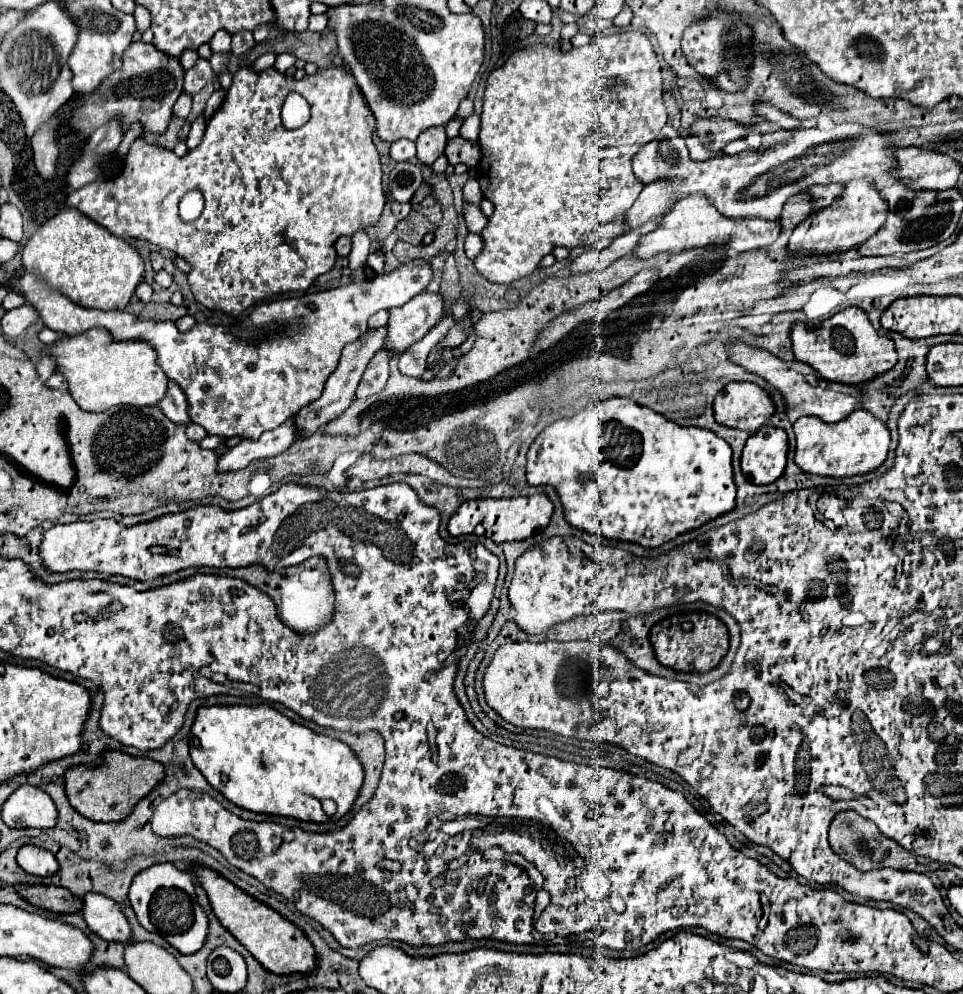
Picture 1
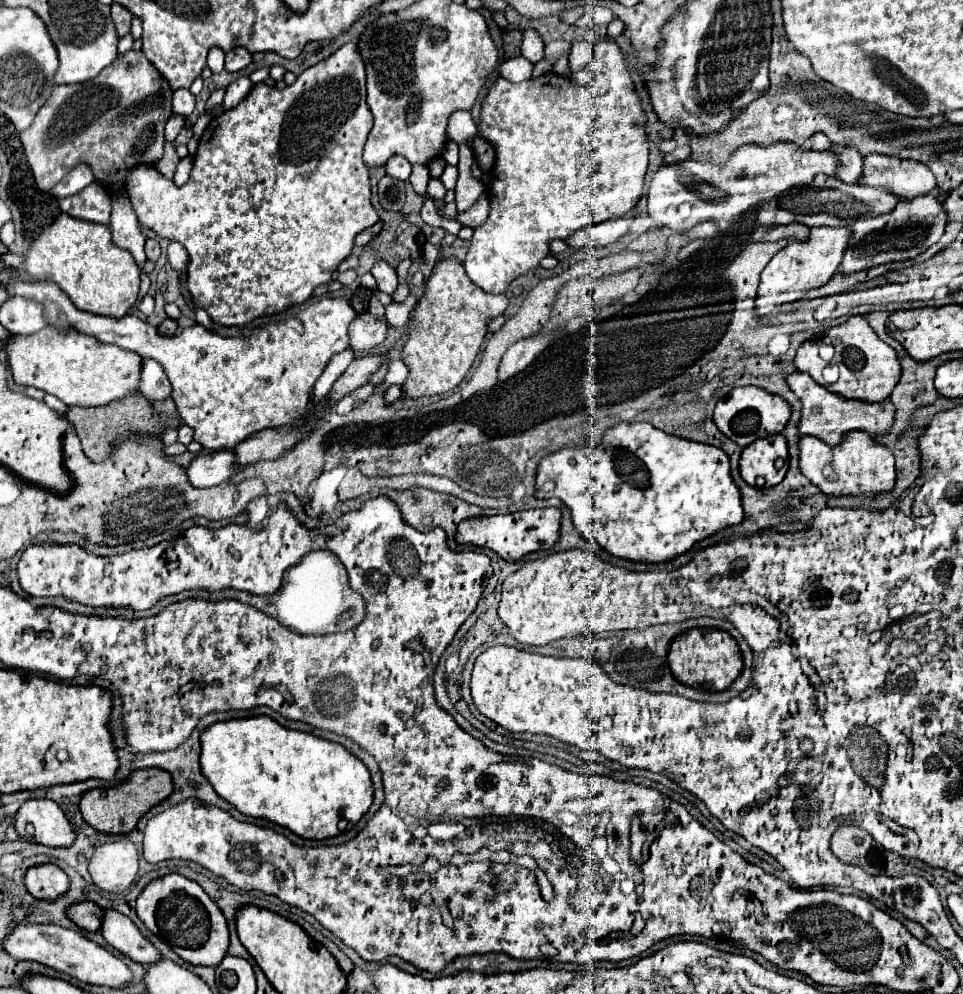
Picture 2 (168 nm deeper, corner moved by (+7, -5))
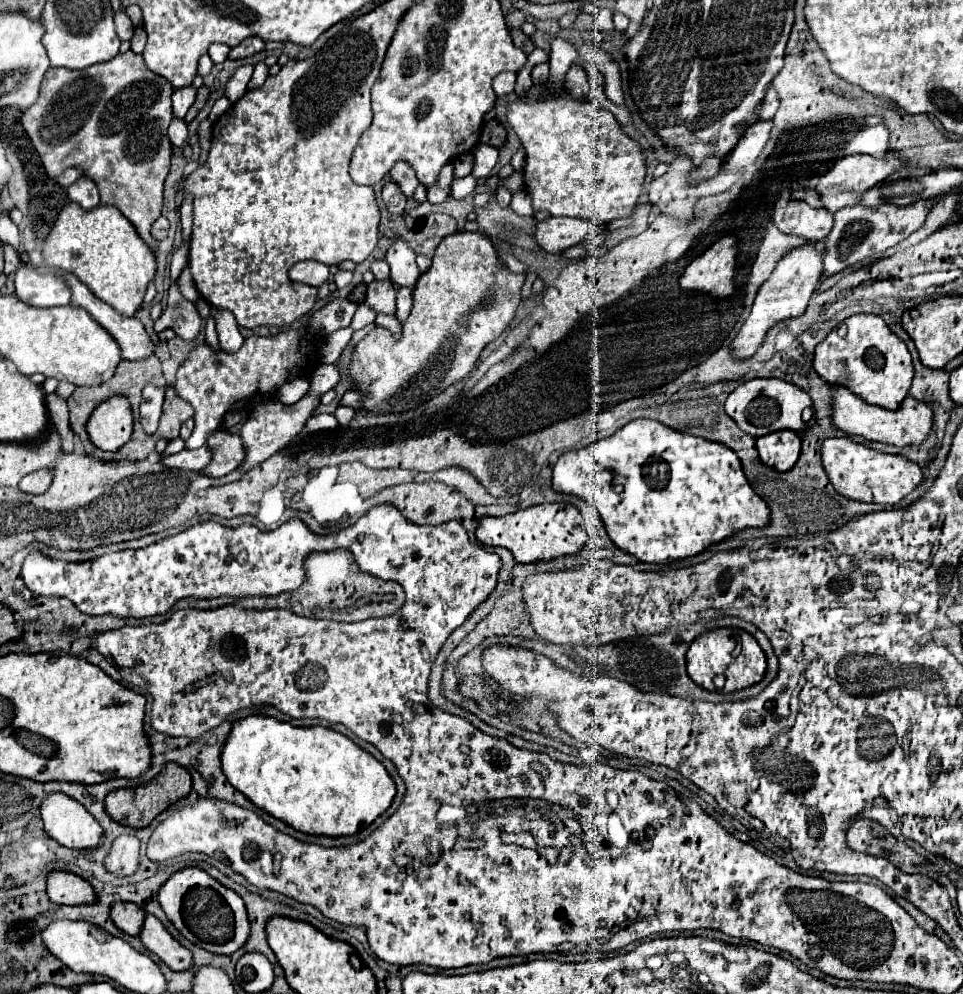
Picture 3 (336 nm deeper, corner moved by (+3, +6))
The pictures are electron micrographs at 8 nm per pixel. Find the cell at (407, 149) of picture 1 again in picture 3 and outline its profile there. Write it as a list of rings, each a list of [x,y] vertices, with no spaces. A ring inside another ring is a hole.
[[[398,162],[392,170],[390,170],[390,178],[400,186],[400,190],[406,194],[406,198],[410,198],[418,186],[418,178],[414,174],[414,170],[406,164],[406,162]]]

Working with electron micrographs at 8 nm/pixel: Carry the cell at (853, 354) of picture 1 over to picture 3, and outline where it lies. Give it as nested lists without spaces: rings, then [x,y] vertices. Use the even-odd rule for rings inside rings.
[[[854,314],[842,324],[848,328],[844,336],[838,336],[834,330],[816,346],[814,370],[830,386],[844,386],[868,404],[888,410],[900,408],[902,400],[908,396],[914,376],[914,364],[906,344],[876,314]],[[844,372],[848,372],[848,378],[844,378]]]

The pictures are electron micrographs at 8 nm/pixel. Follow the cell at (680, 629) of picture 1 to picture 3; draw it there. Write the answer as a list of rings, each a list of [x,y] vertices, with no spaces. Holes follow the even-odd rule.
[[[718,628],[698,636],[686,654],[686,664],[688,664],[688,676],[698,686],[710,692],[714,692],[714,676],[718,674],[726,678],[726,694],[754,686],[766,674],[766,656],[762,648],[754,640],[754,636],[736,628]]]

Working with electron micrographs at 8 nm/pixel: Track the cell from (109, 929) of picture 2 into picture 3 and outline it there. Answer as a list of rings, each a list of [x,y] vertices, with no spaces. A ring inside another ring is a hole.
[[[148,914],[144,920],[144,928],[140,932],[140,940],[144,942],[144,946],[154,952],[164,964],[168,964],[168,968],[172,970],[190,970],[194,966],[192,960],[192,952],[188,948],[184,948],[166,928],[164,924]]]

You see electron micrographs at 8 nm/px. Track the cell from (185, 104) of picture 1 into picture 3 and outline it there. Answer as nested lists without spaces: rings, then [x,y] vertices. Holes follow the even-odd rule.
[[[174,118],[174,120],[170,122],[168,136],[170,136],[170,142],[172,142],[176,148],[178,148],[178,146],[184,146],[186,140],[188,140],[188,128],[186,128],[186,122]]]

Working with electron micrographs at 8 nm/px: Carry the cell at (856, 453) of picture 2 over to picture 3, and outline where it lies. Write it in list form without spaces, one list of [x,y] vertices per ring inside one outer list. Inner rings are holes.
[[[828,438],[822,446],[822,464],[824,470],[834,484],[834,488],[860,502],[876,502],[876,504],[898,504],[902,498],[906,498],[920,482],[924,480],[922,468],[896,454],[884,454],[876,452],[864,444],[858,444],[850,438]]]

